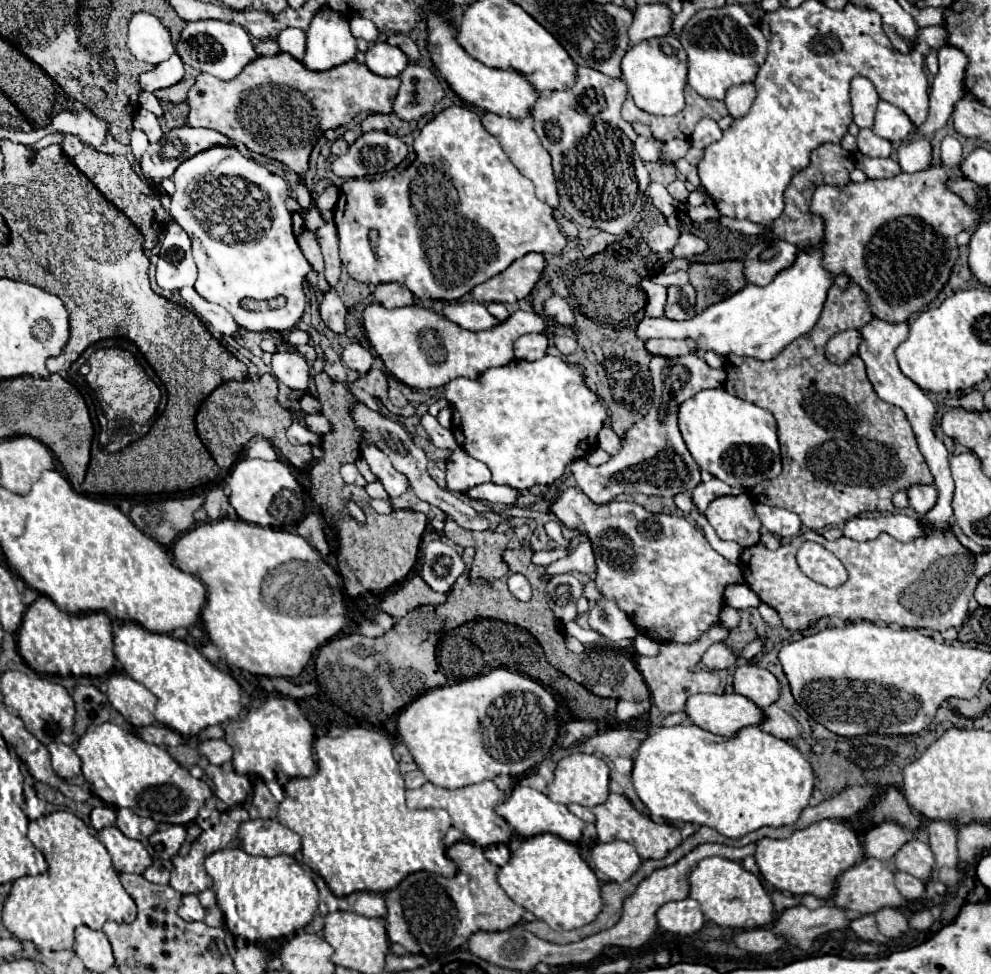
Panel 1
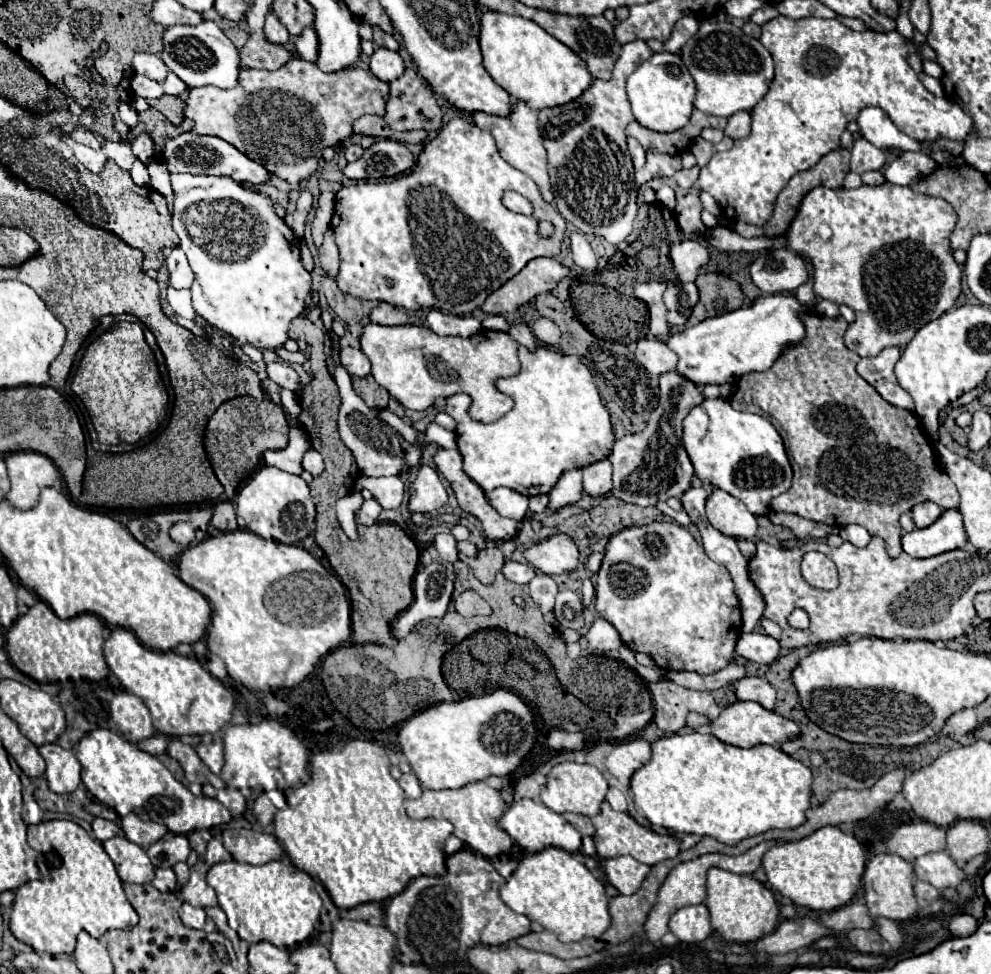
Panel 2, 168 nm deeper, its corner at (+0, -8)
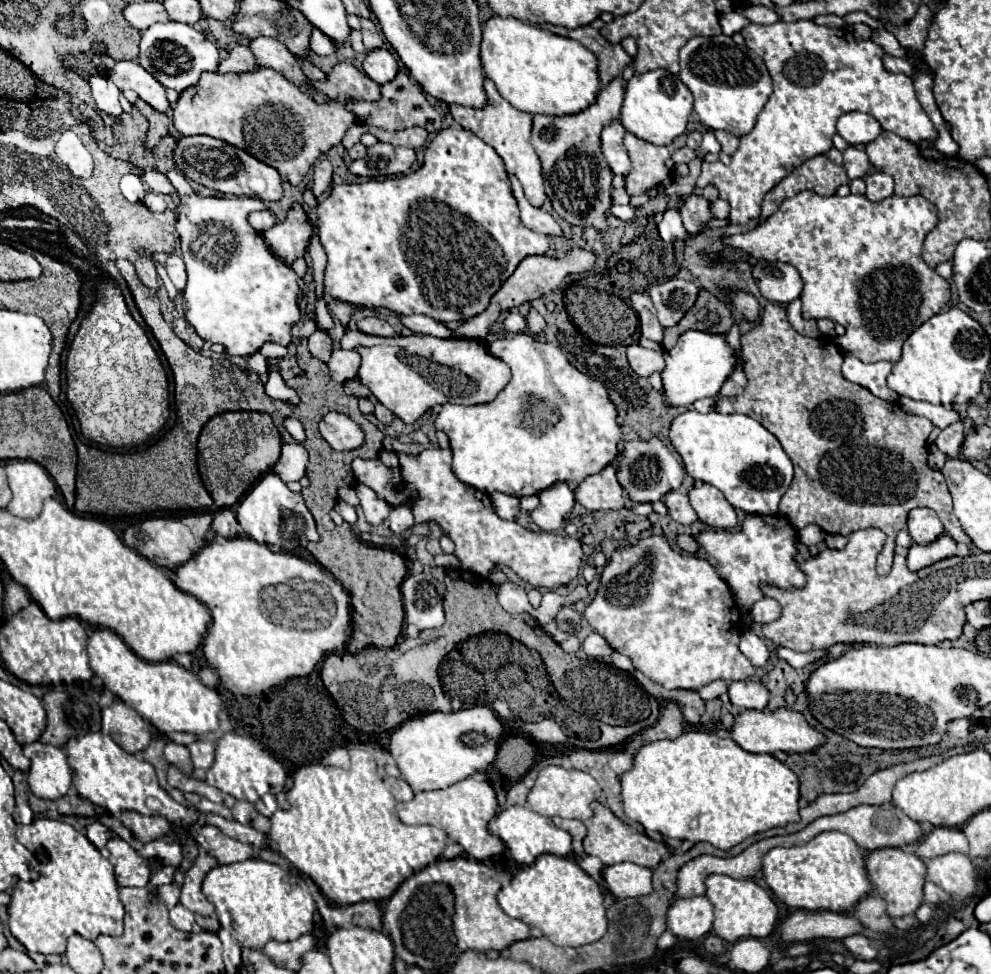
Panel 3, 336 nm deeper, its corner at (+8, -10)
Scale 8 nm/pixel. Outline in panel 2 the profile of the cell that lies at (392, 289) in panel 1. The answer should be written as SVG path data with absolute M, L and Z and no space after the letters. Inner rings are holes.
M380 302L370 312L370 320L384 326L396 326L396 324L408 324L408 314L388 302Z

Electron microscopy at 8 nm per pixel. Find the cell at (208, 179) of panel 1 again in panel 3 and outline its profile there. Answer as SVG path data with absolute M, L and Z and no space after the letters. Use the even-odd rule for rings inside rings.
M178 170L168 172L168 180L174 184L180 206L176 230L180 234L182 258L188 270L188 284L184 288L184 314L194 326L198 336L210 344L222 344L230 356L250 356L262 348L266 342L276 342L282 346L290 344L290 330L300 320L298 310L298 276L286 264L282 264L264 244L260 232L256 232L246 216L254 210L264 210L260 198L210 198L198 196Z

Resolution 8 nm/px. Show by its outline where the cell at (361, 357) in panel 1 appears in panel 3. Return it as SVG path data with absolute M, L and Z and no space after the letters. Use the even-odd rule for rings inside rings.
M334 350L332 358L328 362L330 376L336 382L346 382L356 376L360 368L360 354L358 352L348 352L348 350Z

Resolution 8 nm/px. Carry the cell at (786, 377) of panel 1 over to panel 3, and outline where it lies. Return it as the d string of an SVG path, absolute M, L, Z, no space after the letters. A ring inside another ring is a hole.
M768 304L762 312L762 322L744 334L740 342L748 386L740 396L718 400L716 410L722 414L746 414L780 440L784 452L794 462L794 480L780 500L780 512L798 530L808 524L818 524L828 534L848 536L860 528L880 528L888 536L878 556L876 570L880 576L890 572L896 534L906 528L906 516L916 506L936 510L946 532L956 542L972 546L968 536L962 532L958 518L952 514L952 496L944 476L928 468L926 438L934 430L934 424L928 418L906 414L896 402L880 400L866 388L844 380L840 370L844 356L840 350L828 338L806 338L798 334L788 324L786 308L780 304Z

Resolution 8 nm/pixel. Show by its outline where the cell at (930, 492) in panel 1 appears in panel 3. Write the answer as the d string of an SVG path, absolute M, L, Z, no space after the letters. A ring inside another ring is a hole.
M914 508L908 514L908 532L916 544L932 544L936 536L944 534L944 526L930 508Z

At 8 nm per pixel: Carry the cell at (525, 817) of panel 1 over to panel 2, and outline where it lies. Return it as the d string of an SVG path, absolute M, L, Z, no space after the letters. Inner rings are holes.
M522 798L522 800L514 800L508 812L500 818L500 828L506 830L510 834L510 838L522 846L526 852L540 852L548 846L556 846L562 848L566 852L578 852L582 846L580 840L580 832L568 824L558 812L546 808L542 802L534 802L530 798Z

